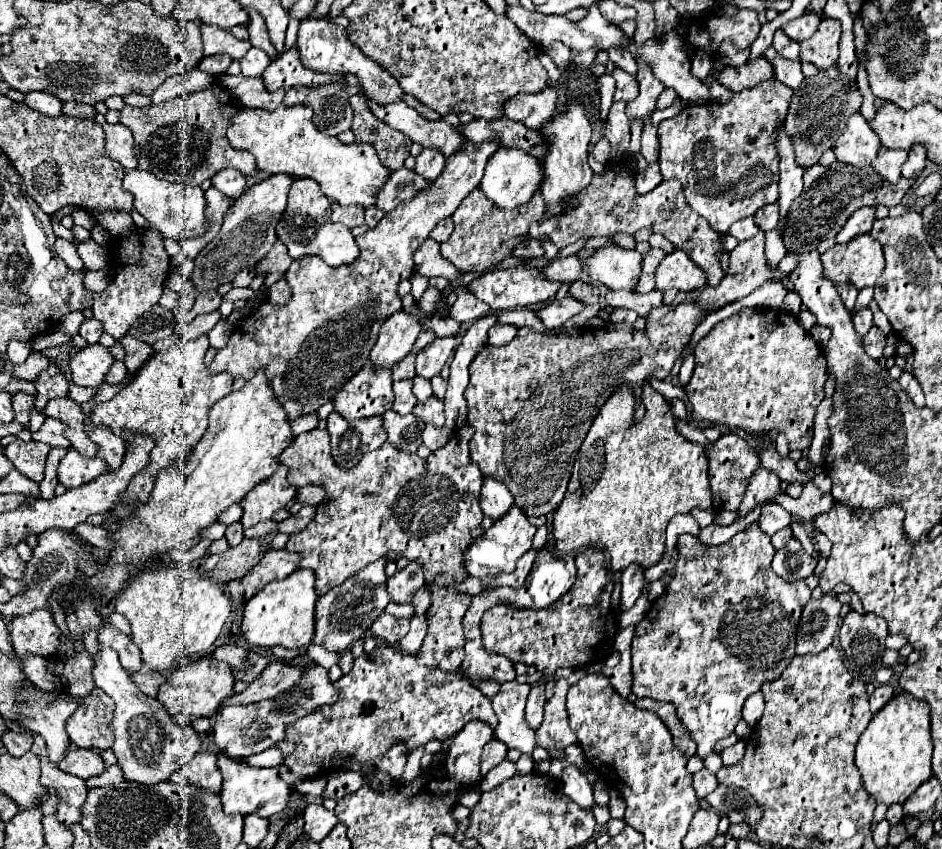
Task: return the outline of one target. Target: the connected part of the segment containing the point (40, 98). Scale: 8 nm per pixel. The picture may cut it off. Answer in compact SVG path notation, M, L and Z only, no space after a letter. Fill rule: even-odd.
M26 92L24 94L24 104L30 106L32 110L38 110L38 112L42 112L46 116L52 116L52 118L62 114L62 102L48 92Z

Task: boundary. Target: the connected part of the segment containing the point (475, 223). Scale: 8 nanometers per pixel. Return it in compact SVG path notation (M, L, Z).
M476 188L468 198L464 198L464 202L452 214L454 232L452 238L448 238L440 246L440 252L460 272L482 274L490 266L512 256L514 248L528 238L528 224L532 220L538 220L544 214L544 210L544 198L540 198L540 190L536 190L536 198L532 198L528 206L518 206L516 210L500 210L492 200L484 196L482 190Z

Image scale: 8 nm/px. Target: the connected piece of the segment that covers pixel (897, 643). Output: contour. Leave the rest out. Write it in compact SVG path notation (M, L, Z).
M888 634L885 640L886 648L895 651L899 651L906 644L908 641L903 634Z

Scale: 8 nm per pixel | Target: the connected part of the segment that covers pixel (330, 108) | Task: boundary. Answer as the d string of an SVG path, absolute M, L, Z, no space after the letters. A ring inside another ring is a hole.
M332 84L322 88L306 88L294 86L286 92L284 104L306 104L316 114L316 128L330 130L330 136L336 136L344 130L350 130L352 124L352 108L348 102L348 94L344 88Z

